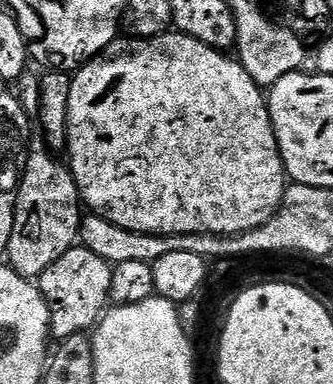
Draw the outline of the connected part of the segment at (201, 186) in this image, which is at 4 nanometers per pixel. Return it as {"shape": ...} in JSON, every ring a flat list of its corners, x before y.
{"shape":[[168,31,146,39,116,40,97,57,92,57,72,76,73,91,69,91,69,131,66,156,71,156,69,168,75,176,82,204,93,211,94,216,109,219,117,227,125,227,138,233,222,233,238,235,248,233,265,224,283,202,283,194,289,184,283,168,283,157,271,126,271,113,267,110,267,97,260,85,244,71,234,56,210,49,205,43,186,33]]}

